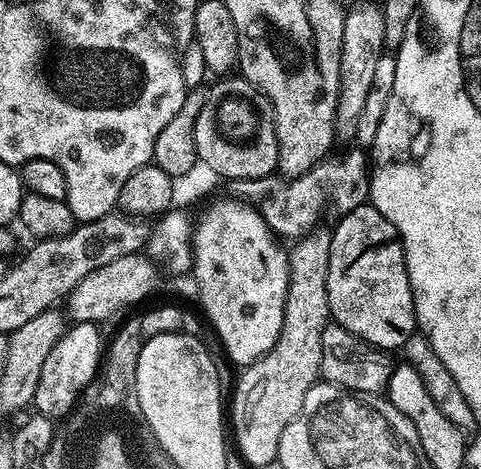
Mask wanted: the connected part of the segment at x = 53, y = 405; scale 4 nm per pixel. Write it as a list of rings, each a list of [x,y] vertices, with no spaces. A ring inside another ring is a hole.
[[[78,321],[66,328],[65,334],[59,343],[51,349],[51,355],[47,355],[47,363],[43,363],[43,375],[39,375],[39,387],[35,387],[32,408],[42,417],[50,419],[65,419],[74,410],[74,406],[81,400],[82,393],[93,382],[102,367],[103,341],[101,345],[101,333],[92,321]]]

